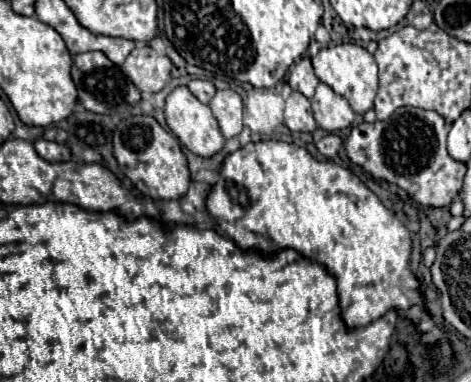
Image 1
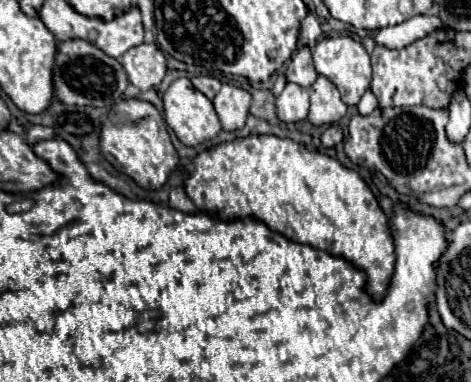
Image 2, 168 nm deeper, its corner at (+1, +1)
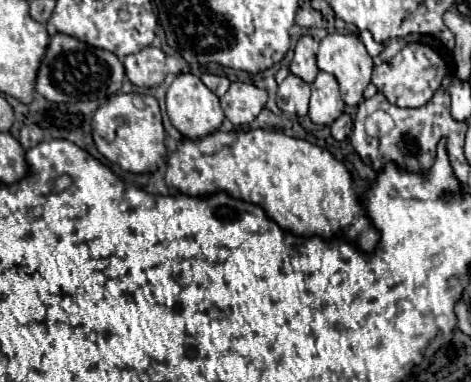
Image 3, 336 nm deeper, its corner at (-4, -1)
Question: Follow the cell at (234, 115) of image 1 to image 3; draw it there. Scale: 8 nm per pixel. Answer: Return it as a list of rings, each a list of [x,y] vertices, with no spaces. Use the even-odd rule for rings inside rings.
[[[231,83],[229,91],[221,97],[221,107],[225,111],[225,117],[235,125],[247,125],[251,123],[261,109],[267,103],[267,91],[261,87],[255,87],[253,83]]]

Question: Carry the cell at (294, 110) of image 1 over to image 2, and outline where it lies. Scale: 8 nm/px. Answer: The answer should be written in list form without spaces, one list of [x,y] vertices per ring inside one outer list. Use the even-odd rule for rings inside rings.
[[[288,83],[280,97],[276,97],[276,113],[284,123],[298,123],[308,117],[308,89]]]

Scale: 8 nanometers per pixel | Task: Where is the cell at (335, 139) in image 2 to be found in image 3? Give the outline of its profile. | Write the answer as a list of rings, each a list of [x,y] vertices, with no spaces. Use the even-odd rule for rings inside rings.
[[[343,113],[339,119],[333,121],[333,125],[331,125],[331,135],[333,135],[337,141],[343,141],[343,139],[351,133],[351,129],[353,129],[353,119],[351,119],[347,113]]]

